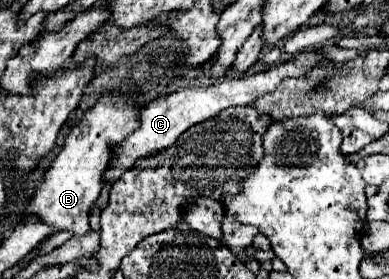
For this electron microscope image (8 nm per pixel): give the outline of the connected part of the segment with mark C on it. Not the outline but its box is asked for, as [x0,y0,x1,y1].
[96,53,322,209]

